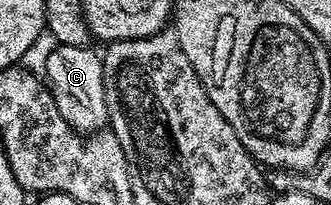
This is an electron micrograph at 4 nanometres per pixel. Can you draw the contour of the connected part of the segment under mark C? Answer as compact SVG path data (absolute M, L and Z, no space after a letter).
M57 45L46 61L43 74L48 75L52 96L56 98L56 108L66 117L75 131L96 133L108 123L108 106L104 92L104 61L92 52L91 46Z

